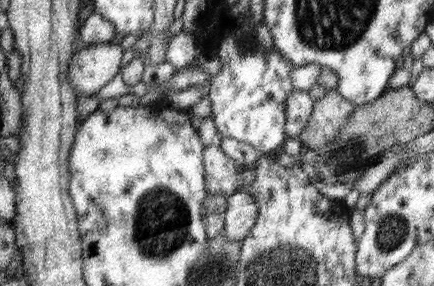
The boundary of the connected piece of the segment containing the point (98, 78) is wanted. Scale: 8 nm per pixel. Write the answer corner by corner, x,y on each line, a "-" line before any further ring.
119,44
82,45
69,65
69,78
79,94
96,95
120,72
122,48

